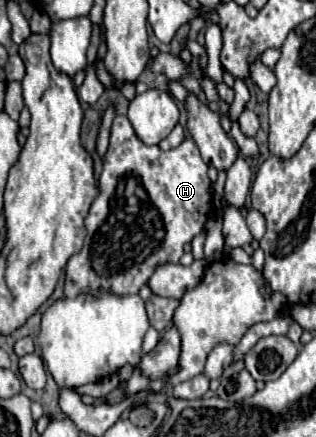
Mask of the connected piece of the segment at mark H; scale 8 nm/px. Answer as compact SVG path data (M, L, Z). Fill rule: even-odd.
M115 116L111 144L103 158L103 172L99 176L99 194L85 216L85 244L81 252L71 256L67 262L63 294L75 298L79 292L105 290L105 286L113 294L137 294L159 264L177 264L183 256L183 246L191 242L195 234L203 232L211 212L211 180L207 168L209 166L203 162L193 138L185 138L181 146L165 152L159 146L145 146L139 142L127 116Z

